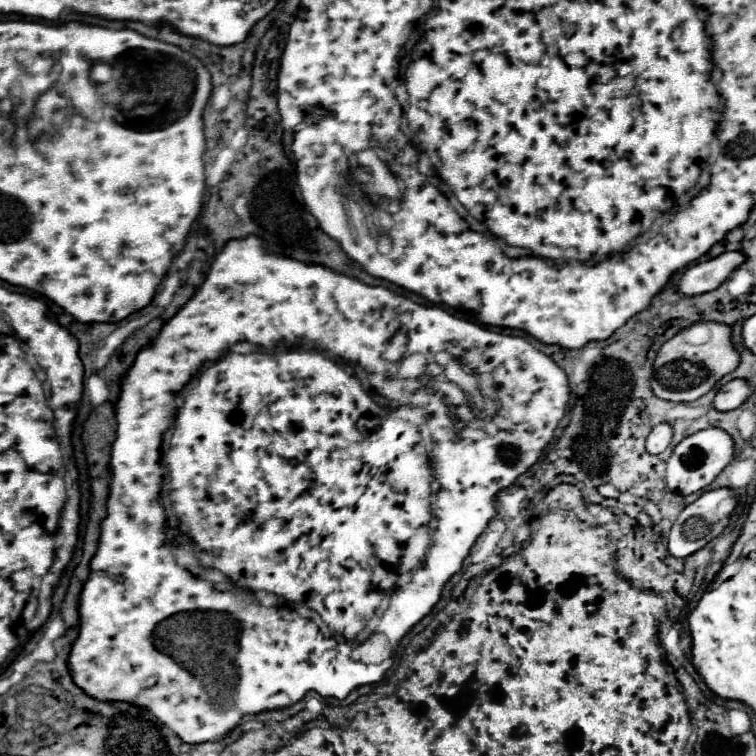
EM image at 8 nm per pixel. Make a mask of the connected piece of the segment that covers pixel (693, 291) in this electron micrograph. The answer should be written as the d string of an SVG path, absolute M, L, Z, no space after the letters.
M725 252L707 262L691 266L677 282L677 290L683 296L697 296L719 288L727 276L745 260L741 252Z

